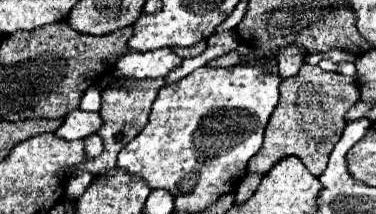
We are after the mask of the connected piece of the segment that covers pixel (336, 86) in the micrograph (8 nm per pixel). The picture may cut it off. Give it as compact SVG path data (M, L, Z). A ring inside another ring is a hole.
M306 65L306 67L302 67L300 75L284 79L280 85L280 101L278 101L278 105L268 121L266 133L264 133L264 143L262 143L258 155L252 157L252 163L248 165L248 173L266 175L280 159L294 155L308 167L308 171L312 175L316 175L316 177L322 175L326 169L326 163L328 163L328 155L334 149L334 145L340 141L342 131L346 127L344 115L358 99L360 99L360 89L358 89L358 85L354 85L354 81L350 77L340 75L340 73L326 73L318 65Z

